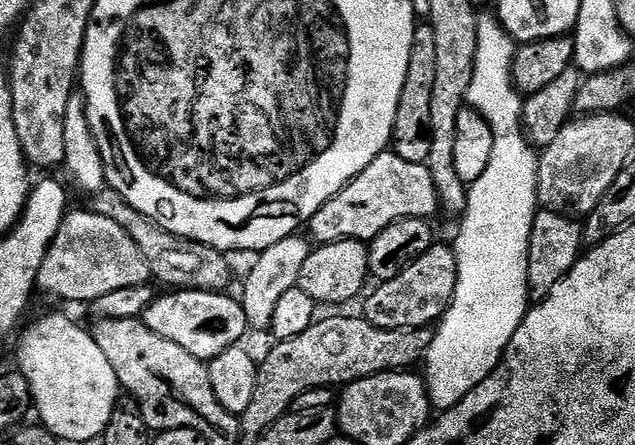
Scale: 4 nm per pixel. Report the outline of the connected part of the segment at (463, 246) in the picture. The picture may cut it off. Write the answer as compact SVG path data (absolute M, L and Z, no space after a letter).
M480 18L477 29L477 61L473 69L473 85L469 85L467 103L493 129L493 157L485 173L467 189L467 210L461 216L463 224L459 227L459 236L453 240L457 257L457 289L451 298L451 305L443 314L441 322L434 328L435 340L427 351L425 382L427 395L431 398L432 408L440 412L448 411L466 397L485 377L493 373L495 366L503 359L513 333L529 310L529 288L527 286L527 262L531 230L539 207L537 193L537 173L539 172L539 155L536 148L527 142L523 129L524 96L515 88L511 76L513 57L517 44L511 34L504 29L498 18Z

